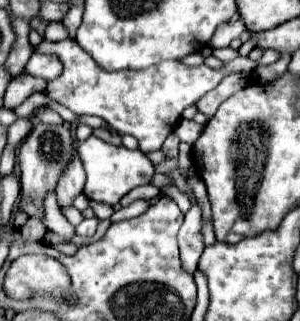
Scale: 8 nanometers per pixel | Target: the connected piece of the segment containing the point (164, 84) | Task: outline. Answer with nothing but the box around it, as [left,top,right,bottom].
[37,38,255,152]

